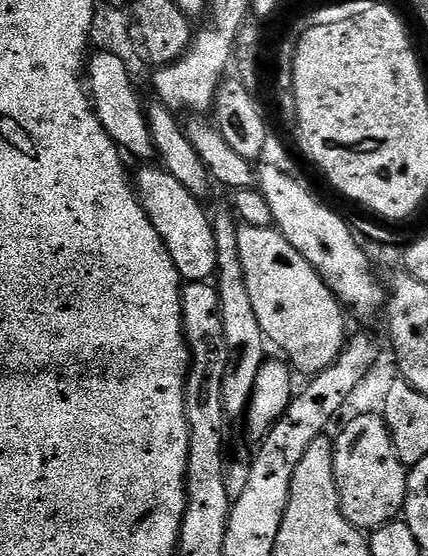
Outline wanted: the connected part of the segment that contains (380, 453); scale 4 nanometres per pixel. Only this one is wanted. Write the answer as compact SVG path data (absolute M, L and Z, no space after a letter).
M365 412L335 436L335 482L343 518L362 530L382 528L398 519L409 493L409 472L397 456L384 415Z

